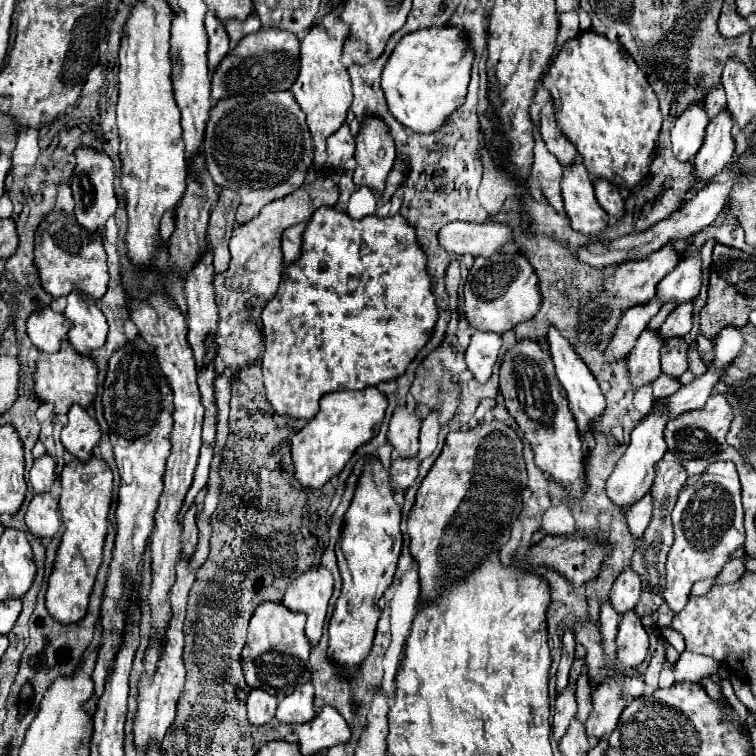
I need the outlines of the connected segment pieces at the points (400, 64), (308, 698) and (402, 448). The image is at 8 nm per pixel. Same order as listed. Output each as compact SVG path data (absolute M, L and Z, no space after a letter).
M430 28L420 32L406 34L390 54L384 72L382 72L382 90L388 102L390 114L408 130L416 134L432 134L438 132L446 120L460 108L466 100L466 88L470 82L470 66L472 66L472 50L464 44L464 36L460 32L452 32L452 28Z
M306 682L288 694L276 710L276 718L284 724L304 724L316 716L314 708L314 686Z
M396 406L390 428L388 440L392 442L398 456L416 456L418 452L418 436L420 436L420 416L418 410L410 406Z

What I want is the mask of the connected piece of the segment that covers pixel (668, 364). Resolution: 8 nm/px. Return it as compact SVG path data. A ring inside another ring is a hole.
M668 338L662 348L662 372L682 376L688 370L690 344L684 338Z

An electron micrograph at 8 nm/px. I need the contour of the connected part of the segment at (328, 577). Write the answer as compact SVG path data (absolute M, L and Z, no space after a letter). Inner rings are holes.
M324 566L310 568L308 572L292 580L286 588L282 604L292 612L304 612L308 616L306 638L312 646L322 638L332 588L334 578Z

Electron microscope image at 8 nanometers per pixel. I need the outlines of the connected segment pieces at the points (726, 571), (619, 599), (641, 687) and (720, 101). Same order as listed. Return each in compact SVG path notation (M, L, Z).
M742 556L742 558L734 558L732 562L726 564L726 568L722 568L720 576L716 578L716 584L728 584L728 582L734 582L736 578L742 578L746 574L746 560L750 556Z
M630 566L624 568L624 572L620 572L620 576L614 580L614 586L610 590L610 602L614 606L616 612L624 614L628 610L632 610L642 594L642 582L638 572L634 572Z
M634 676L634 678L626 680L626 684L624 684L624 696L636 698L636 696L642 696L644 692L646 692L646 684L644 684L644 676Z
M722 86L714 88L706 98L704 98L704 108L708 112L708 118L716 118L720 114L720 110L724 110L724 90Z

